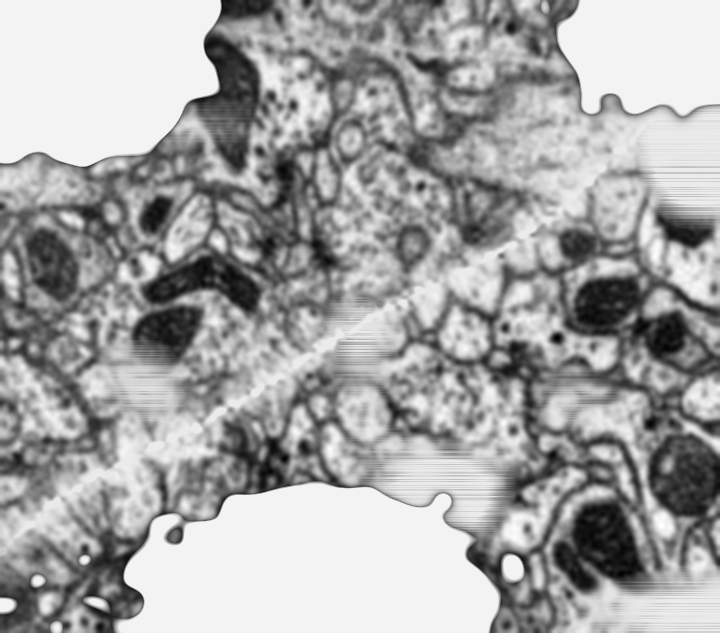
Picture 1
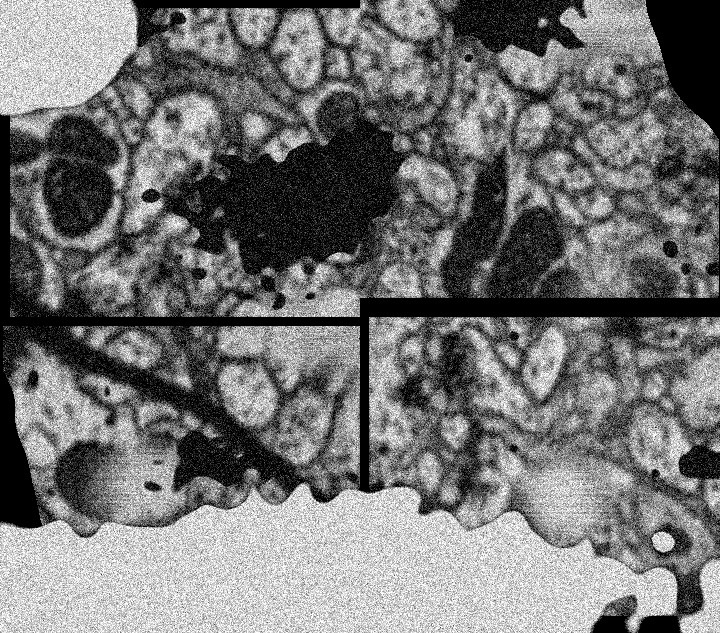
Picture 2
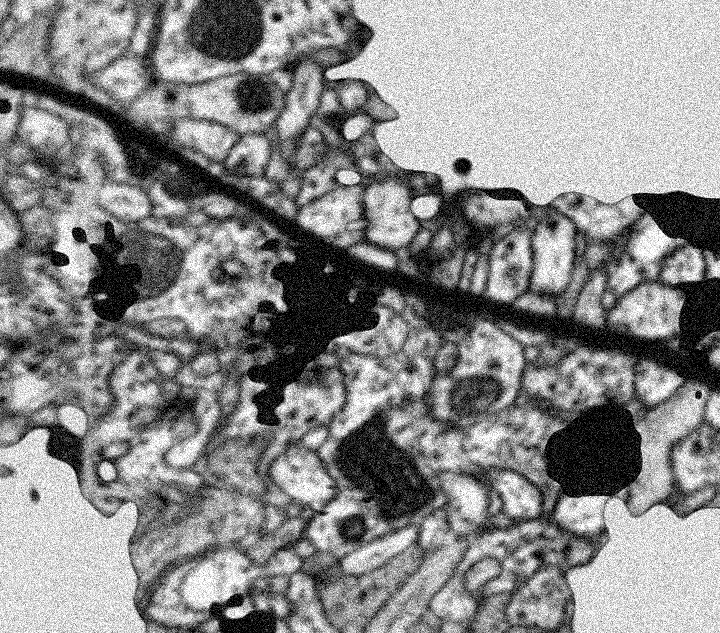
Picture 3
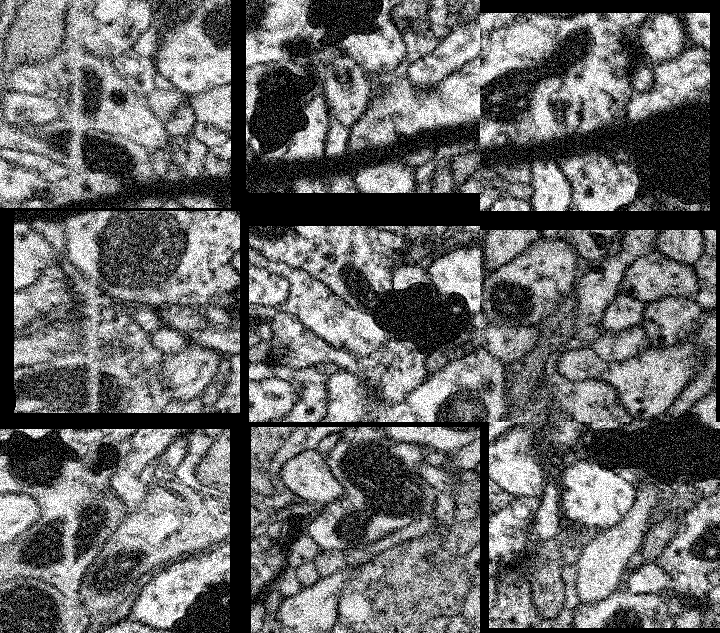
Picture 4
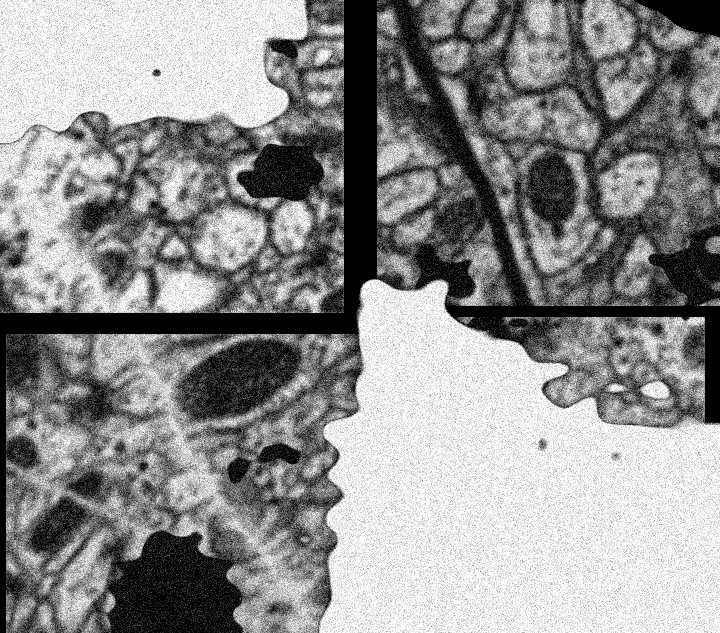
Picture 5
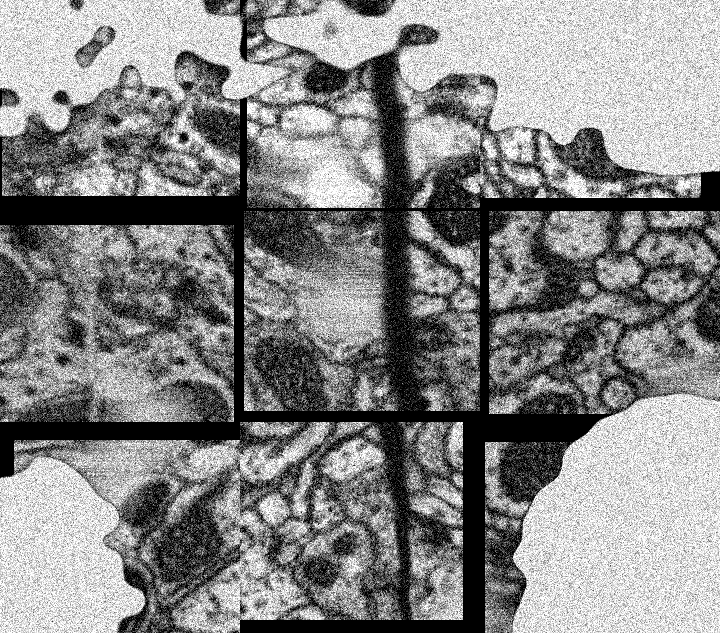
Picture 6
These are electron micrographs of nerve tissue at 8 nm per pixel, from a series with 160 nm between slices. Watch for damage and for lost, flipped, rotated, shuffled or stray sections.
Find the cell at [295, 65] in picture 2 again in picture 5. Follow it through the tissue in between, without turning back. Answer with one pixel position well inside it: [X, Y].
[440, 15]

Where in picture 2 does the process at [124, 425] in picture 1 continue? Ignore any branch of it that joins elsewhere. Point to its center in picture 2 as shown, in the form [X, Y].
[534, 121]

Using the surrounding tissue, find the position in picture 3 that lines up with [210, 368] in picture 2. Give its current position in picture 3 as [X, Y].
[352, 194]

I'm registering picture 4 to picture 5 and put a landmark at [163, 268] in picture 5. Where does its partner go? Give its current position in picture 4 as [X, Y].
[316, 145]

